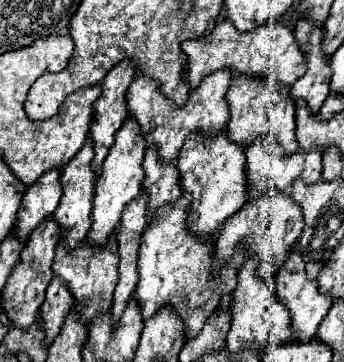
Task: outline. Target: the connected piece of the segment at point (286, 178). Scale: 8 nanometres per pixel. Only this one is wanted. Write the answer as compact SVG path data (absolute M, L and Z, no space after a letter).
M267 135L251 143L251 147L247 147L245 151L245 157L247 157L247 167L245 167L247 195L251 199L259 199L267 189L285 191L291 187L291 183L295 183L295 179L303 179L303 183L315 183L321 179L321 153L319 151L309 151L309 153L297 151L295 155L285 155L279 143L275 143L273 135Z

